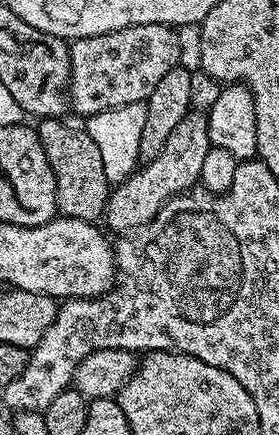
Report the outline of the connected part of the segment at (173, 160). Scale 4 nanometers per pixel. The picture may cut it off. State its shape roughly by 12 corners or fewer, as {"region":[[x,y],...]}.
{"region":[[186,114],[156,160],[111,191],[104,222],[145,226],[201,181],[206,114]]}

